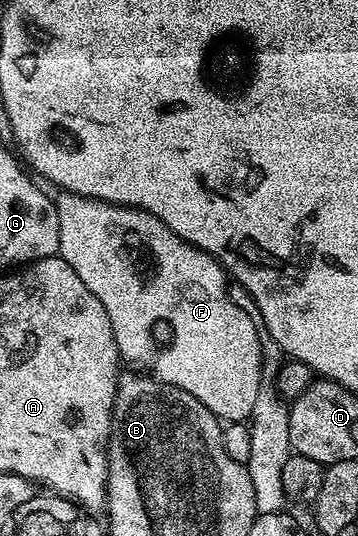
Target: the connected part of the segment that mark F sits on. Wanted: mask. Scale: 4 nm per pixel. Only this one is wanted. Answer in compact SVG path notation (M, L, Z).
M60 192L58 196L54 198L57 227L59 228L58 256L63 257L65 263L69 263L69 267L73 267L73 271L77 271L81 283L85 283L85 287L89 287L89 291L93 291L93 295L97 295L101 307L105 307L105 315L109 315L109 323L113 327L113 339L119 348L120 358L124 362L132 361L135 365L149 364L151 352L155 349L155 341L151 338L151 328L158 321L164 321L171 328L171 342L155 357L155 370L153 370L155 380L164 381L167 385L177 387L181 391L189 391L189 395L193 395L193 399L201 399L201 403L205 403L205 407L209 407L209 411L213 411L213 415L218 417L220 422L246 422L253 411L253 403L257 401L258 391L264 378L263 351L260 343L261 329L257 322L250 318L241 307L231 305L227 298L229 277L223 266L205 251L201 251L195 245L173 235L173 231L169 231L169 227L165 227L165 223L161 223L161 219L157 219L151 213L146 213L144 209L130 205L112 205L110 201L98 201L92 197L82 197L76 193Z

